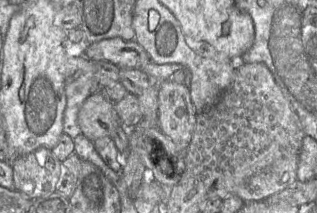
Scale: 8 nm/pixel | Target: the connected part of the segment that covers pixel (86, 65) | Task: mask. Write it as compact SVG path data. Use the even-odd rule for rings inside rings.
M84 56L68 57L64 64L66 107L63 114L63 133L72 140L81 129L78 125L78 112L83 102L100 91L95 77L94 62Z

